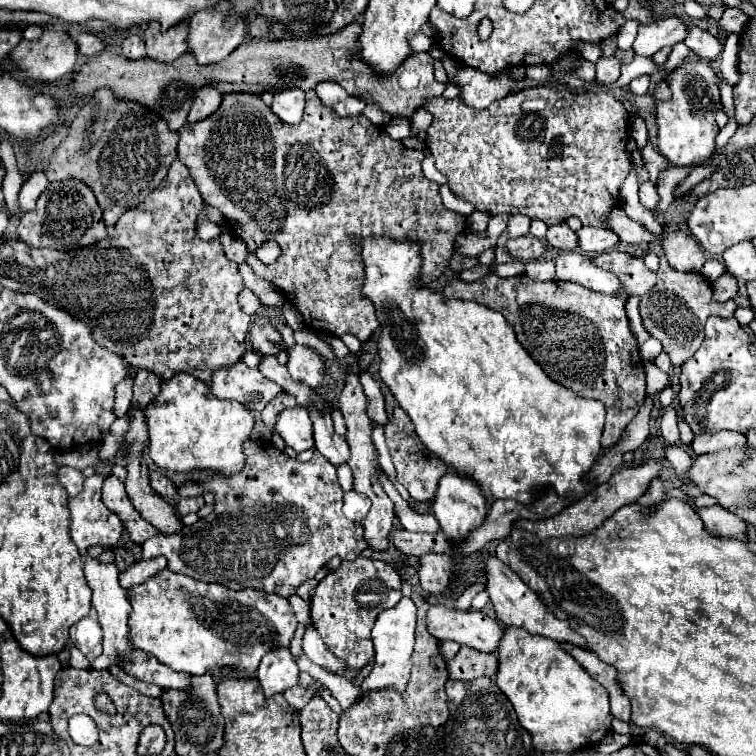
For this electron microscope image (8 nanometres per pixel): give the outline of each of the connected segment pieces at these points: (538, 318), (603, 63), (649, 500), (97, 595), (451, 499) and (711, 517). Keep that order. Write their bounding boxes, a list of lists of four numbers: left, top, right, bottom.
[[443,272,645,448],[595,58,621,82],[637,476,661,508],[85,556,133,670],[431,468,487,544],[697,506,747,542]]

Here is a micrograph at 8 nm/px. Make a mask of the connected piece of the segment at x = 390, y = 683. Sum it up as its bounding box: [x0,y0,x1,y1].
[361,598,415,692]

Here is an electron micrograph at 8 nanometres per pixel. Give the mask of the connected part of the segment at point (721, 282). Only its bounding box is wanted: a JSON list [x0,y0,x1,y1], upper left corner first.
[713,274,739,302]

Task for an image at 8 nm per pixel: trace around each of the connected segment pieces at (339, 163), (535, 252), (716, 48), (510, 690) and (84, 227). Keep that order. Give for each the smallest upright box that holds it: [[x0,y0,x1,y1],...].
[[177,90,467,342],[507,234,545,260],[685,26,723,62],[495,626,611,752],[19,178,107,250]]

